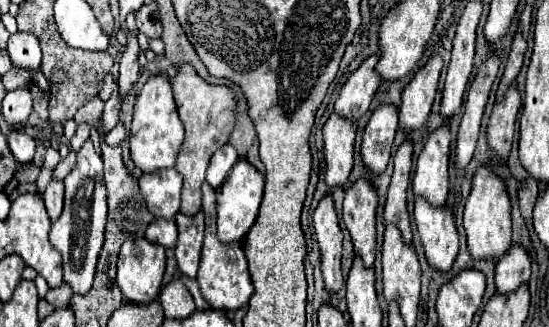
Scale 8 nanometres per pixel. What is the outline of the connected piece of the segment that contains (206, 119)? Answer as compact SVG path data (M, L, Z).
M182 62L176 66L176 74L170 80L174 100L178 106L180 120L186 130L186 138L182 144L182 150L176 160L176 172L184 178L184 188L182 188L182 214L196 214L202 206L202 194L200 186L206 178L206 168L216 150L220 150L228 140L230 134L236 126L236 94L230 86L218 86L218 84L208 84L198 76L194 66L190 62Z

